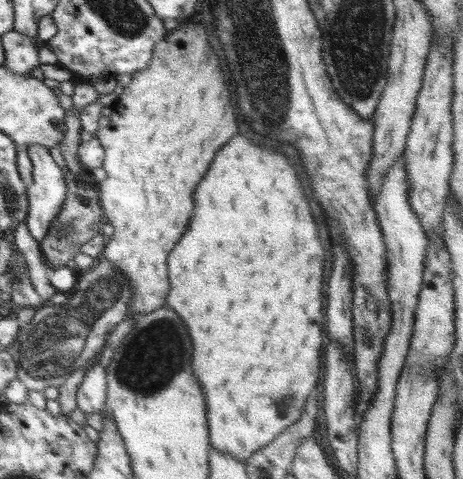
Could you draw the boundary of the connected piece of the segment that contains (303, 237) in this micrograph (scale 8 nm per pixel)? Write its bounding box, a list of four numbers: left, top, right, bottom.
[166,134,325,463]

